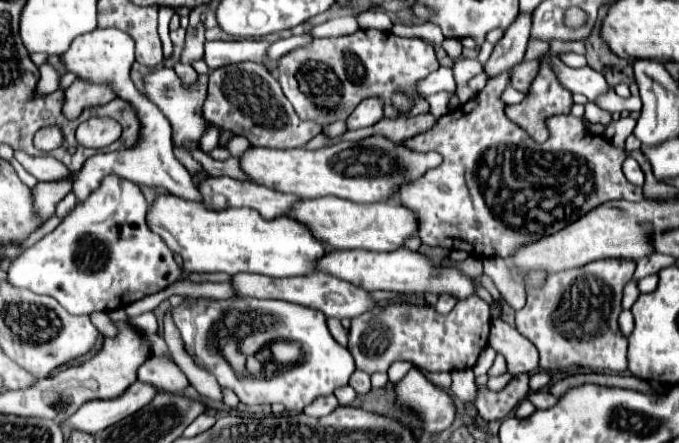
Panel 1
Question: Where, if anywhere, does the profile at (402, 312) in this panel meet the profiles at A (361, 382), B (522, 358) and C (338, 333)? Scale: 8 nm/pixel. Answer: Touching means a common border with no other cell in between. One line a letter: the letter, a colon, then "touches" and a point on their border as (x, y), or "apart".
A: touches (363, 371)
B: touches (490, 330)
C: touches (347, 338)

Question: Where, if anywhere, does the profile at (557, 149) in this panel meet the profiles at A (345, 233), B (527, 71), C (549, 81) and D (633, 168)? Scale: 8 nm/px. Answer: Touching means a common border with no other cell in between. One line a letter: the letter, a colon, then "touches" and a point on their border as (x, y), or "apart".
A: touches (413, 212)
B: touches (510, 76)
C: touches (527, 131)
D: touches (626, 176)

